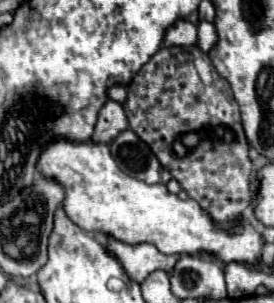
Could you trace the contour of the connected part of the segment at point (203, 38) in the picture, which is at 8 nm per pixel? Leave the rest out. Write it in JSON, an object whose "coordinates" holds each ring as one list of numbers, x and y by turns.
{"coordinates":[[202,21,198,25,198,49,202,49,204,53,208,53,216,43,216,29,212,23]]}

